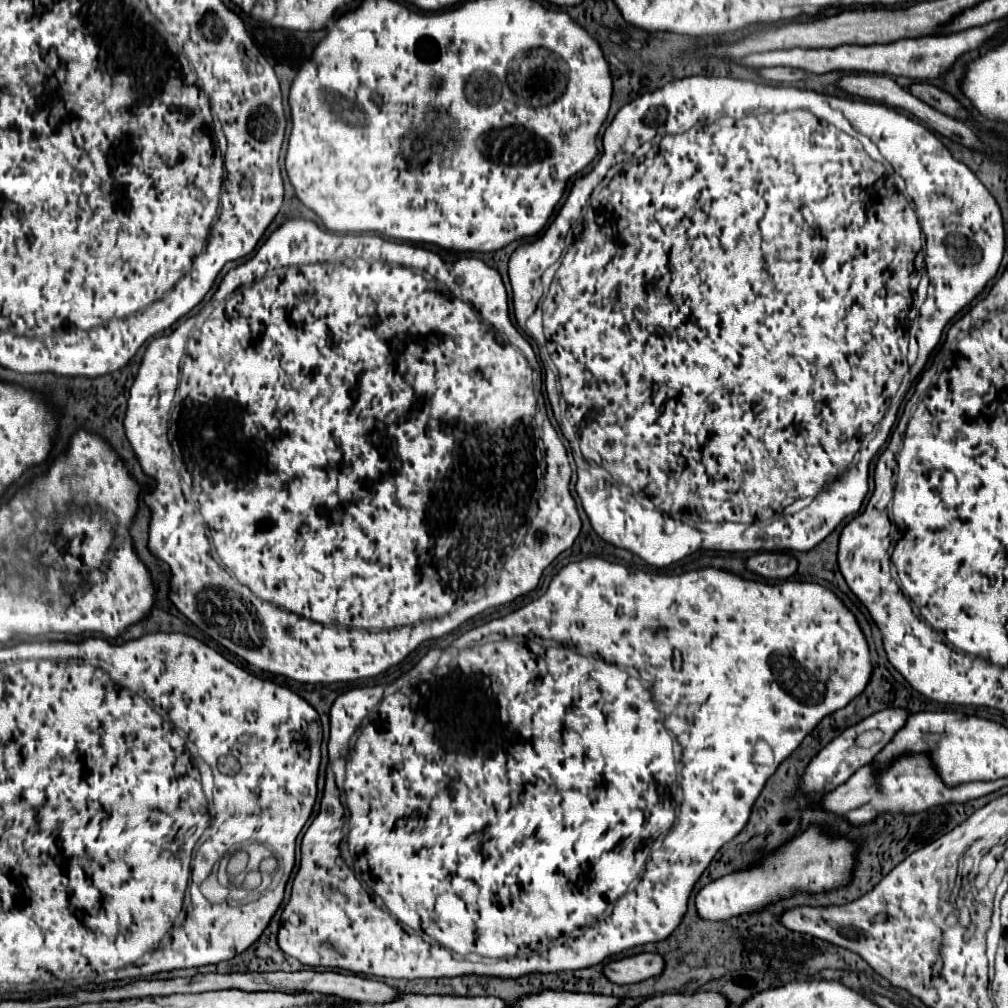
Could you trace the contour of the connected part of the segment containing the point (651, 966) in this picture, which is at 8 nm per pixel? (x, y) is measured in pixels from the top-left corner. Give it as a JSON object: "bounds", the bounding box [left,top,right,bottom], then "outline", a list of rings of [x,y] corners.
{"bounds":[602,954,664,984],"outline":[[[634,954],[604,964],[602,974],[614,984],[642,982],[650,976],[658,976],[664,968],[664,960],[658,954]]]}

